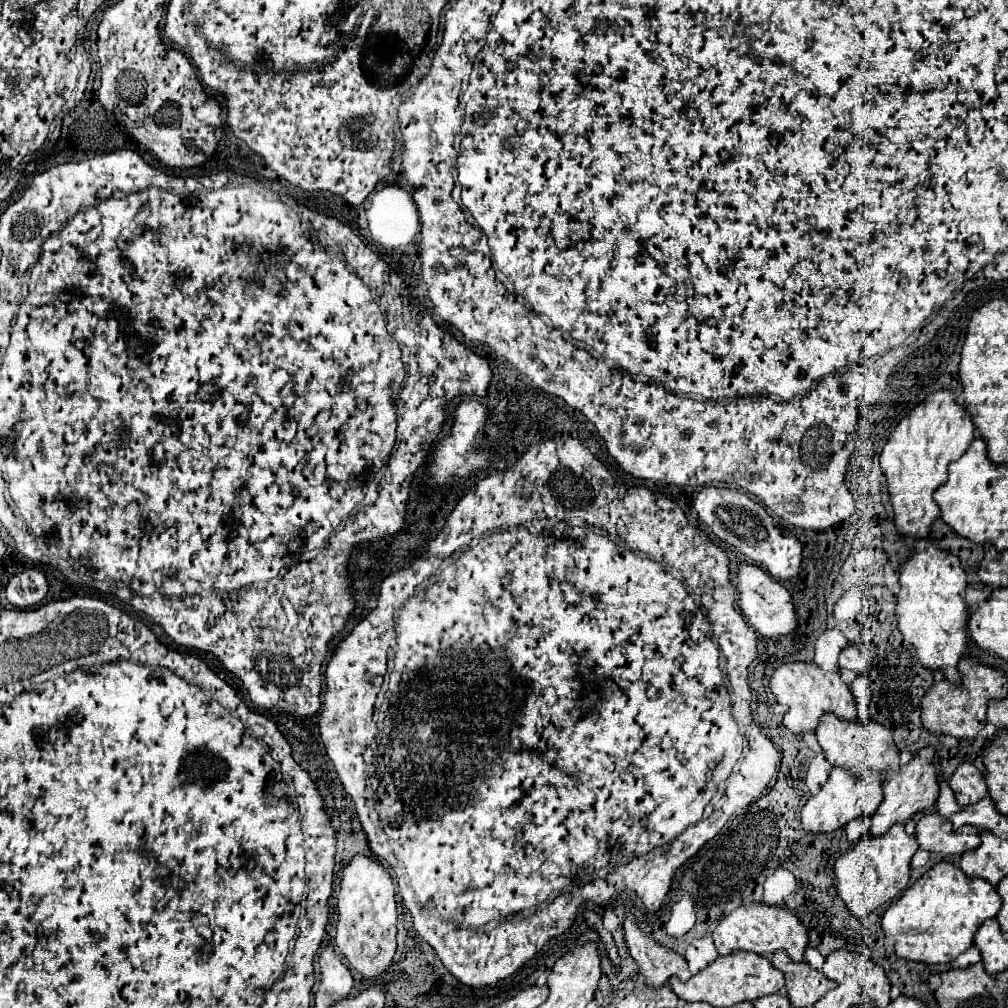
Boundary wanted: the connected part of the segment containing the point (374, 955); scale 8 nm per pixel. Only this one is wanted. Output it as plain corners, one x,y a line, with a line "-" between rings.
355,855
351,863
345,867
337,899
339,899
337,903
339,923
335,943
339,951
345,955
349,965
365,979
381,975
393,963
393,955
397,949
395,941
397,903
395,903
395,887
389,873
377,861
365,855

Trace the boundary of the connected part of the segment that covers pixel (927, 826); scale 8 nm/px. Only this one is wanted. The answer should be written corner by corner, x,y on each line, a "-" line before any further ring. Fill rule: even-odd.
939,813
921,815
917,821
915,837
919,841
919,849
943,855
961,855
965,851
977,849
981,843
979,829
971,829
969,825
965,825
963,829
953,831
951,821
939,817

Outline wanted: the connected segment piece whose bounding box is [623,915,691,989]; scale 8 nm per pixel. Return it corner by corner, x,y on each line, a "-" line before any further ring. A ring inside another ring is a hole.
629,915
625,925
625,945
629,955
633,957
633,961
637,963
637,973
641,977
645,977
643,981
657,989
661,985
665,985
669,981
669,977
679,977
681,981
687,981
691,977
687,961
679,955
679,953
671,953
669,949
665,949
663,945
655,943
651,937
643,935
633,917

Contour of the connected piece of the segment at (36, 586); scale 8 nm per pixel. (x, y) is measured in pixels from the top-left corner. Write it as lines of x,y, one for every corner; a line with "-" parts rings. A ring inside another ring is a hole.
25,569
13,575
5,589
7,589
7,601
11,605
15,605
17,609
31,609
45,599
49,591
49,581
43,571

